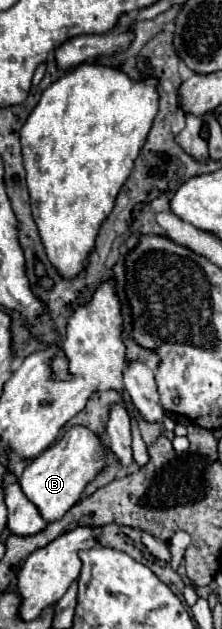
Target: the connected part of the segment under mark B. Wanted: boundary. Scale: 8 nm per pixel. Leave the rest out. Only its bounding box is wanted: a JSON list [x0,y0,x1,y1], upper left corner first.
[20,425,110,521]

